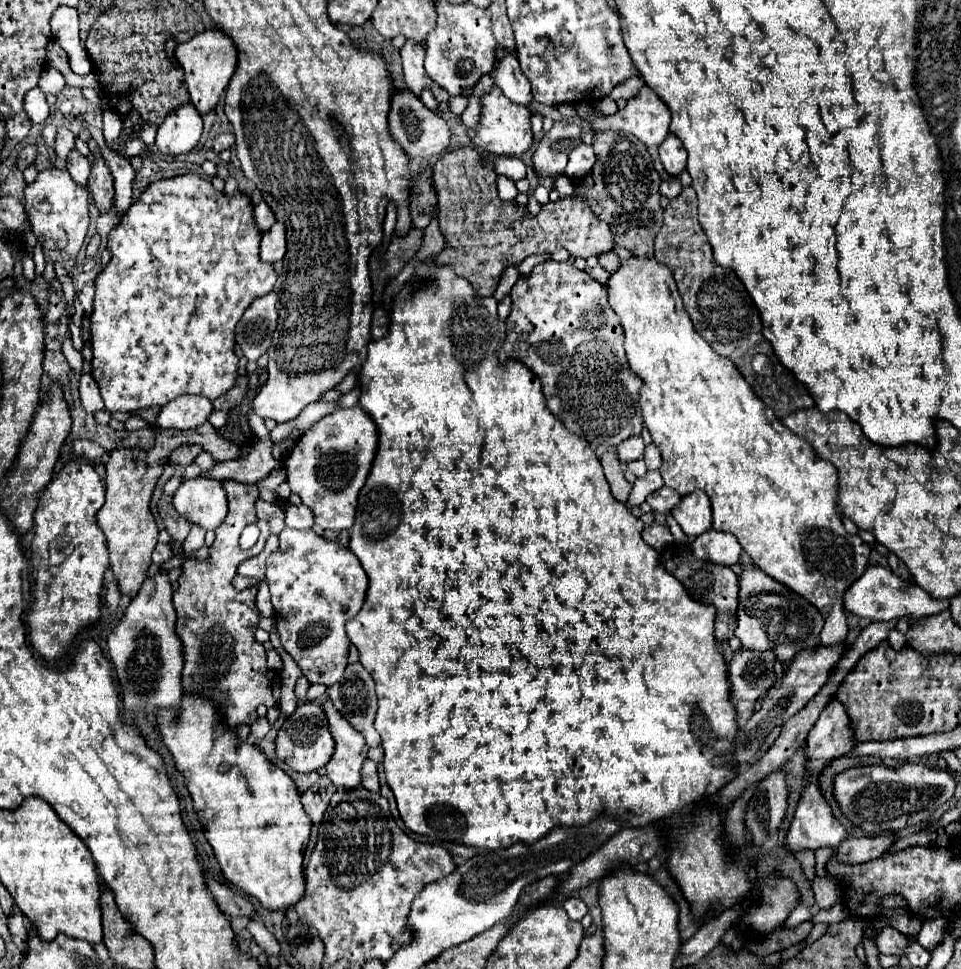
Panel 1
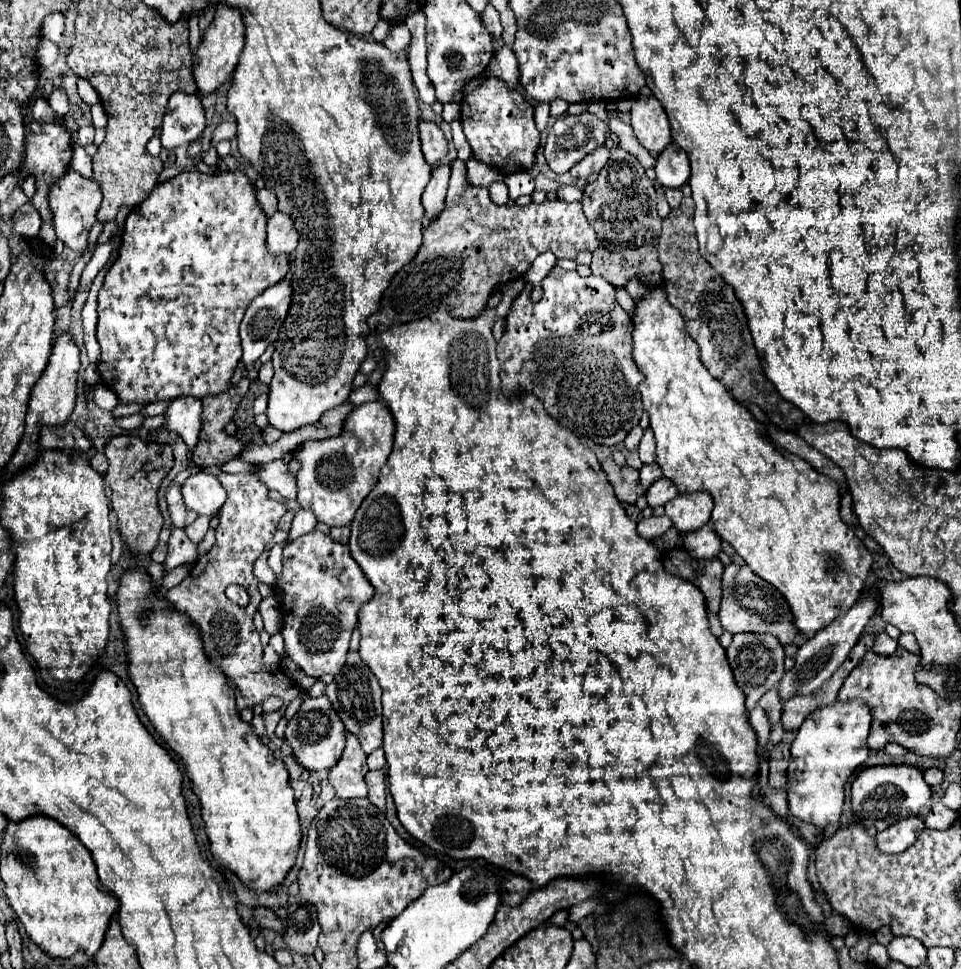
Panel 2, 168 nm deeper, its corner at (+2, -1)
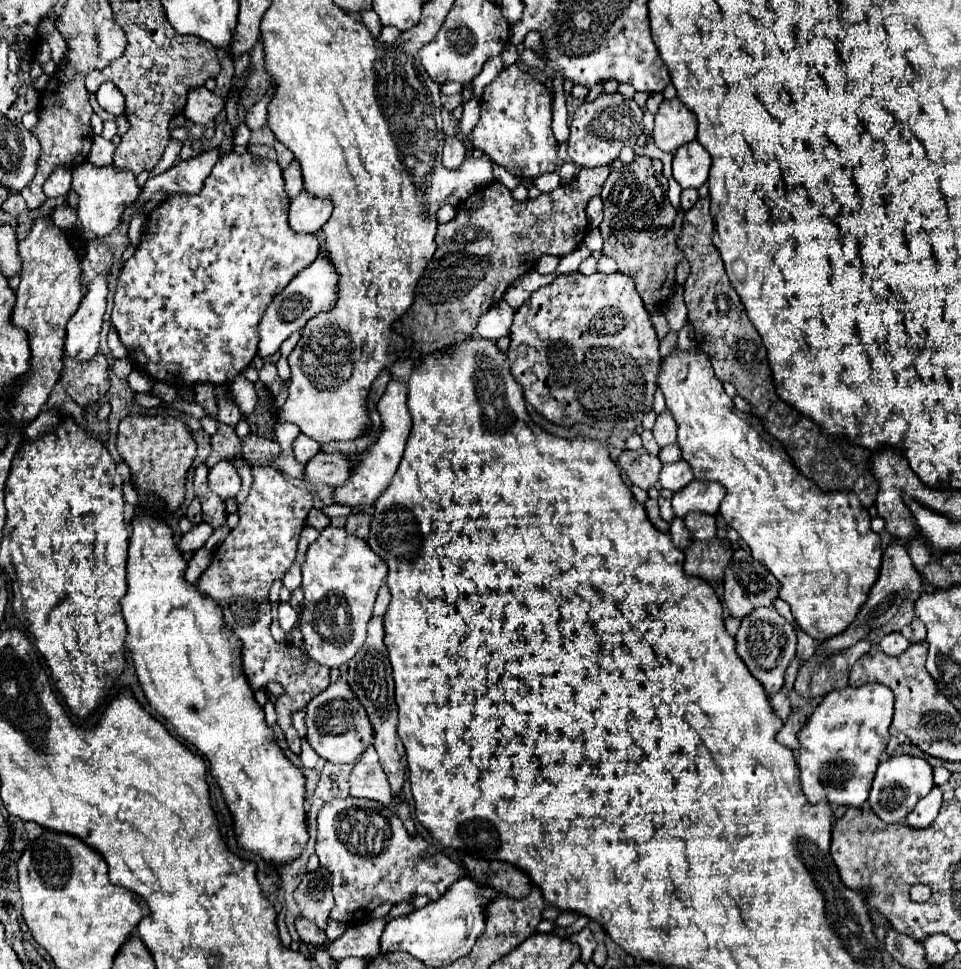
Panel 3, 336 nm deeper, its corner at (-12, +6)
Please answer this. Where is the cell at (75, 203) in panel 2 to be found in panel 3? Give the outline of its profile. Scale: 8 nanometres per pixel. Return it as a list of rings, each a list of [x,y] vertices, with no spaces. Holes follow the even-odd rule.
[[[84,161],[72,169],[72,187],[80,197],[80,201],[78,201],[80,227],[94,233],[96,237],[110,235],[120,225],[120,219],[122,219],[126,207],[130,207],[140,195],[140,187],[138,187],[136,175],[132,171],[118,169],[114,165],[96,167],[88,161]]]

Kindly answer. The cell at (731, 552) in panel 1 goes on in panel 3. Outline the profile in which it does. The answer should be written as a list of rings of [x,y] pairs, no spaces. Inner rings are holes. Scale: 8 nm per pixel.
[[[692,511],[684,515],[684,525],[690,529],[694,539],[712,539],[716,535],[716,521],[712,515],[704,515],[702,511]]]

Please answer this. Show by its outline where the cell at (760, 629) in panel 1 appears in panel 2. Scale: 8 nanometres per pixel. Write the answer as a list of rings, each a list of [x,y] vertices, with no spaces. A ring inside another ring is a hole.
[[[726,566],[722,576],[722,604],[720,604],[720,624],[724,630],[732,634],[740,632],[754,632],[754,634],[772,634],[780,640],[782,646],[792,644],[798,636],[798,628],[794,626],[792,610],[786,598],[770,586],[766,580],[758,578],[748,566]]]

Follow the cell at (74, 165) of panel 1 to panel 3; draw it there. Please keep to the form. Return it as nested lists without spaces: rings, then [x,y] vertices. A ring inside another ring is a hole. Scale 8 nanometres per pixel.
[[[94,137],[92,151],[88,153],[86,159],[88,159],[92,165],[104,167],[104,165],[110,165],[110,163],[112,163],[114,151],[116,151],[116,147],[112,145],[112,141],[108,141],[108,139],[104,139],[104,137]]]

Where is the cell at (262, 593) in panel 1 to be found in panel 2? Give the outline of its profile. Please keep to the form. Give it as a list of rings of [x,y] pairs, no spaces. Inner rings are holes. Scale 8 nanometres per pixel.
[[[274,596],[270,598],[264,598],[258,606],[258,612],[262,614],[262,620],[264,620],[264,630],[272,636],[276,632],[280,632],[282,628],[282,610],[280,610],[280,604]]]

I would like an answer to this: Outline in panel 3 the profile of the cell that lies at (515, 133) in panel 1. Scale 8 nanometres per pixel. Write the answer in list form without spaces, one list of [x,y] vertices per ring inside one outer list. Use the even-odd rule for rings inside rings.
[[[510,65],[484,89],[482,115],[472,129],[472,147],[520,179],[534,179],[556,169],[558,143],[552,135],[552,93],[528,71]]]

